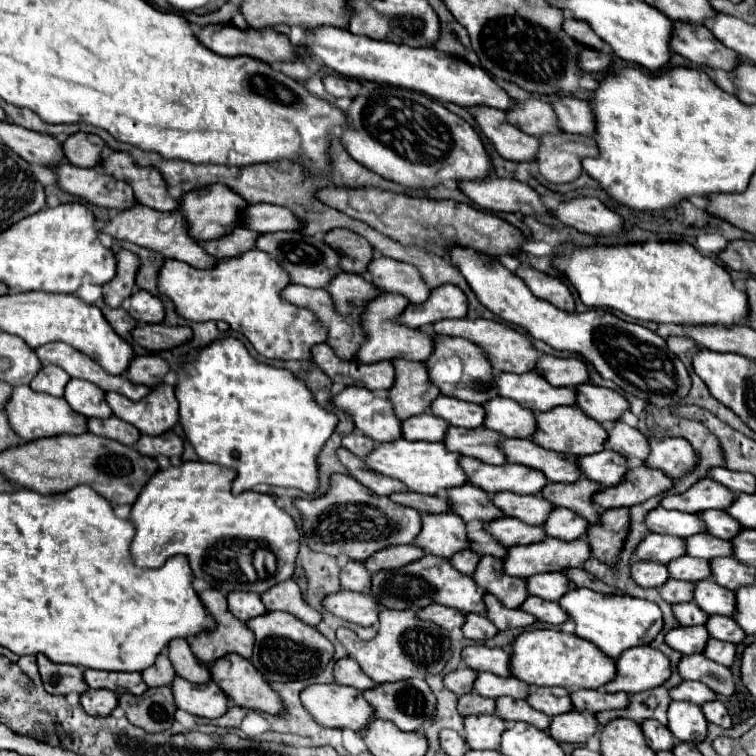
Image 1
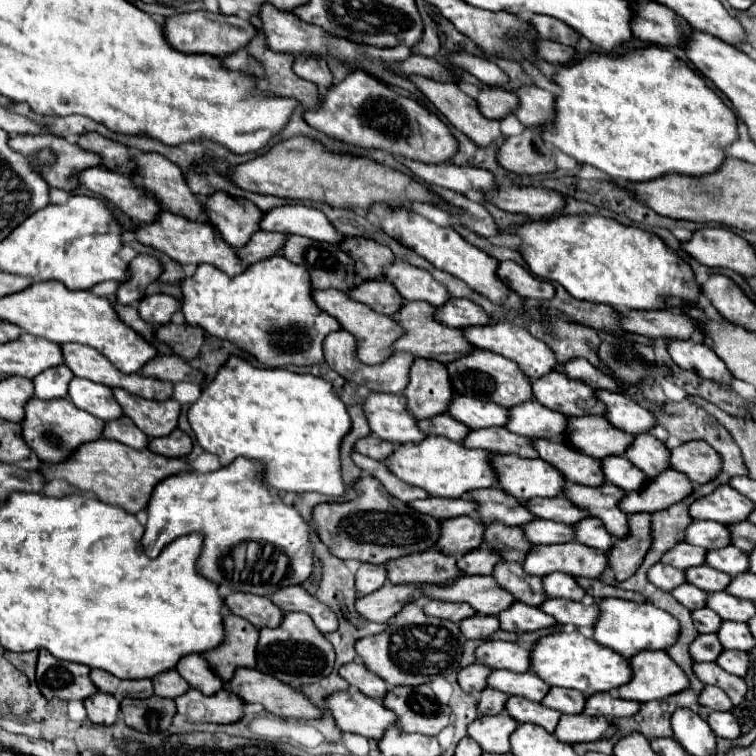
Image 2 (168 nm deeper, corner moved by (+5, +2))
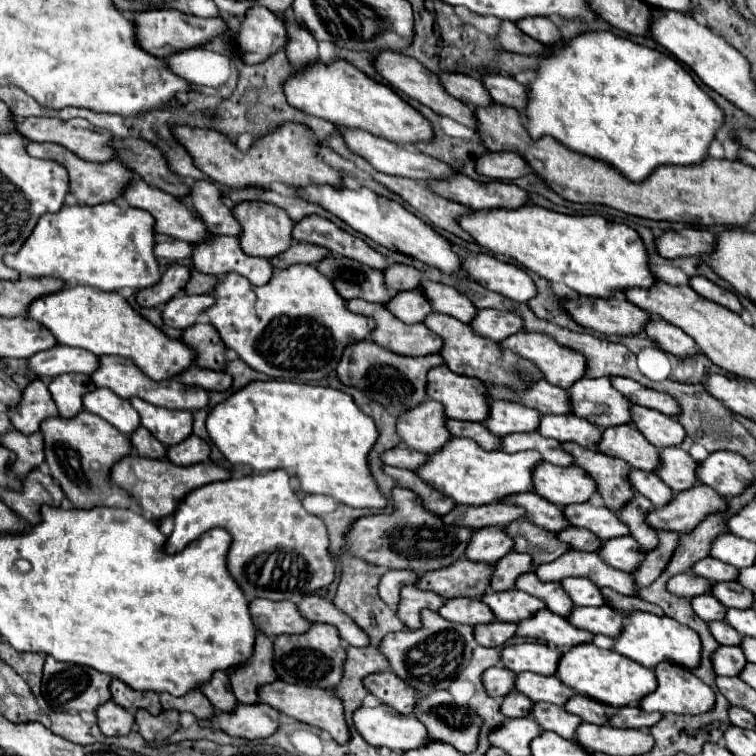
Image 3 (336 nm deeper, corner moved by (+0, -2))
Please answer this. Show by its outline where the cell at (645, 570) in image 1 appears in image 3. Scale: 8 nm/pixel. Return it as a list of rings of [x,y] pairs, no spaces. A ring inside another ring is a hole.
[[[686,571],[686,573],[680,573],[680,575],[670,577],[668,583],[666,583],[666,589],[668,589],[672,595],[692,599],[692,597],[696,597],[696,595],[710,593],[710,585],[712,585],[712,583],[708,583],[708,579],[696,577],[696,575],[692,575],[690,571]]]

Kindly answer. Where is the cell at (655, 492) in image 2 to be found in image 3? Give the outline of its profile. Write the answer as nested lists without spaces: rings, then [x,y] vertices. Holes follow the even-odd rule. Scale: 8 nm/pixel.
[[[696,483],[694,487],[680,491],[672,497],[670,503],[662,507],[654,507],[646,513],[646,523],[656,529],[670,531],[690,531],[704,519],[704,515],[714,511],[724,511],[726,499],[712,491],[708,485]]]

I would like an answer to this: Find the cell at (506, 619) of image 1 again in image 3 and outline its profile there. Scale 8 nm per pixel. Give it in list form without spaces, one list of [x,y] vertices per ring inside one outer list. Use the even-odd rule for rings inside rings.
[[[540,609],[532,617],[522,619],[518,623],[516,635],[518,637],[544,639],[548,643],[558,645],[560,649],[592,641],[592,633],[572,627],[564,617],[560,617],[560,615],[556,615],[556,613],[548,611],[548,609]]]

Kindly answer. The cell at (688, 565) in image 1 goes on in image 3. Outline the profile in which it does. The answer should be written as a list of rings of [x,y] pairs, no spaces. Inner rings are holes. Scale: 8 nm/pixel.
[[[722,581],[722,583],[712,583],[710,593],[726,607],[740,607],[748,609],[752,605],[752,593],[742,587],[738,581]]]

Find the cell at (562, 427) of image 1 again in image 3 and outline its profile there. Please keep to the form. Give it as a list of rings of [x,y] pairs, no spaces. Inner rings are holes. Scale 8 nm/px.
[[[628,423],[604,429],[598,449],[600,453],[622,459],[630,467],[642,469],[642,471],[652,471],[652,467],[656,465],[656,455],[658,455],[658,449],[652,447],[644,439],[644,435],[640,435],[640,431],[636,431]]]

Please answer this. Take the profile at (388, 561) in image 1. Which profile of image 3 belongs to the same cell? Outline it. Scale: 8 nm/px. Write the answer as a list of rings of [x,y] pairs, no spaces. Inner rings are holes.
[[[460,559],[450,567],[442,567],[420,575],[416,587],[434,591],[444,599],[480,597],[490,585],[492,569],[494,567],[488,563],[472,563],[468,559]]]

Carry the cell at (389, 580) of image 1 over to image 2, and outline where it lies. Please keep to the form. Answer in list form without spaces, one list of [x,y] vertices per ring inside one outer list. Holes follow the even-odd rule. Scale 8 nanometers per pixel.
[[[465,575],[463,579],[457,579],[455,583],[439,587],[439,585],[421,585],[425,593],[433,599],[445,599],[455,603],[469,603],[477,613],[483,615],[499,615],[505,611],[505,607],[511,607],[515,597],[499,587],[499,583],[493,577],[483,575]]]

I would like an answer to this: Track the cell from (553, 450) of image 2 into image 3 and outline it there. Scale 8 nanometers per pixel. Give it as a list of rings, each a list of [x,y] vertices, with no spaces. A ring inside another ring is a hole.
[[[562,443],[562,449],[574,457],[574,463],[590,473],[596,481],[596,487],[608,509],[618,511],[632,495],[636,495],[634,487],[628,483],[628,471],[632,469],[622,459],[608,457],[596,449],[580,447],[578,443]]]

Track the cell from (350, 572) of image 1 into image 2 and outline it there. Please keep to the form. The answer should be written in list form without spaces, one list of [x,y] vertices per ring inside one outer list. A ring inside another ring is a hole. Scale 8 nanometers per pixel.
[[[363,563],[357,571],[357,593],[359,595],[369,595],[377,589],[383,587],[383,583],[387,581],[387,569],[385,565],[371,565],[371,563]]]

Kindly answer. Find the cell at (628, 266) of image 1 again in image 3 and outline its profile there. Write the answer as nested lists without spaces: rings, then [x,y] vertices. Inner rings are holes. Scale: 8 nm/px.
[[[526,205],[514,211],[474,211],[460,219],[460,225],[478,245],[494,255],[512,257],[542,279],[564,283],[588,299],[614,297],[632,287],[650,289],[658,283],[640,235],[628,225],[609,221],[602,215],[562,215],[538,205]]]

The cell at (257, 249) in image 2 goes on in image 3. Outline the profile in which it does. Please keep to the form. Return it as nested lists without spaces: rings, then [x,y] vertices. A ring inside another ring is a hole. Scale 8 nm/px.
[[[294,241],[286,251],[272,257],[270,263],[272,263],[274,269],[284,269],[284,267],[290,267],[290,265],[296,265],[296,263],[312,263],[312,265],[316,265],[320,259],[324,259],[328,255],[330,255],[330,251],[320,247],[320,245]]]

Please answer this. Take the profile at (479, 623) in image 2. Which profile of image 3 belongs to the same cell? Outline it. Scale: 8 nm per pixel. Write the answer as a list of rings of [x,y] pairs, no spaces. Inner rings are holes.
[[[492,621],[486,625],[474,627],[474,639],[484,647],[500,647],[510,637],[514,637],[516,623],[504,623],[504,621]]]

